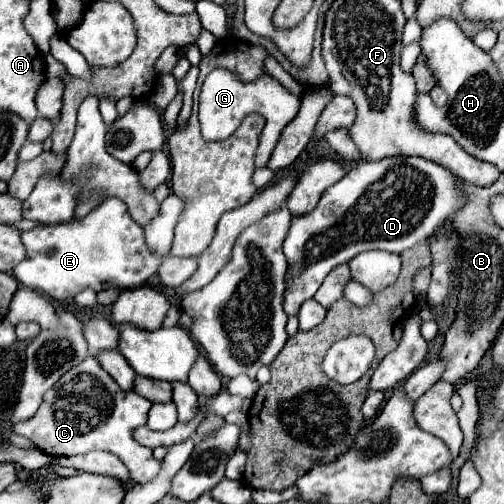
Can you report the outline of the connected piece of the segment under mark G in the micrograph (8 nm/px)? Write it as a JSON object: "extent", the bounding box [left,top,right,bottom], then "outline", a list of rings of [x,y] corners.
{"extent":[199,68,301,168],"outline":[[[217,68],[213,70],[201,88],[201,98],[199,98],[199,122],[201,122],[201,132],[207,140],[225,140],[229,134],[235,132],[235,128],[243,122],[243,118],[251,112],[263,114],[267,118],[265,132],[259,136],[259,148],[255,152],[255,166],[263,168],[267,166],[273,148],[279,142],[281,130],[297,116],[301,106],[301,98],[285,90],[273,76],[265,74],[257,82],[241,82],[239,76],[227,68]]]}

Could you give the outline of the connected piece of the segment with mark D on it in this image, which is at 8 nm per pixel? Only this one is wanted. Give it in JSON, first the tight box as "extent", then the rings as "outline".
{"extent":[283,156,465,316],"outline":[[[389,156],[383,160],[359,162],[321,196],[313,212],[293,218],[291,222],[283,246],[287,256],[287,290],[283,294],[283,308],[287,316],[295,316],[301,304],[315,296],[317,288],[335,266],[349,262],[365,250],[401,254],[415,244],[429,240],[435,228],[463,204],[465,194],[451,172],[431,160],[419,156]]]}

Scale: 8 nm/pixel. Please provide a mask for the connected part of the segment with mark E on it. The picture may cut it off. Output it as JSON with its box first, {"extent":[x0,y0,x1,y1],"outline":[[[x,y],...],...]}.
{"extent":[13,198,163,300],"outline":[[[107,198],[101,206],[91,210],[83,220],[71,220],[55,226],[35,226],[33,230],[21,232],[21,242],[25,246],[25,260],[21,260],[13,274],[21,286],[33,288],[37,292],[45,292],[55,300],[67,300],[79,294],[85,288],[93,288],[95,292],[109,290],[107,286],[121,286],[117,290],[129,290],[145,284],[151,276],[157,274],[163,256],[155,254],[147,242],[143,228],[129,216],[125,202],[117,198]]]}

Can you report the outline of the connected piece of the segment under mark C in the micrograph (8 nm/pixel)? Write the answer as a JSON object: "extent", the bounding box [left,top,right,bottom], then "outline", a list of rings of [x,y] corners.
{"extent":[13,356,161,484],"outline":[[[87,356],[81,364],[65,372],[45,394],[37,414],[15,424],[13,430],[51,456],[77,456],[91,450],[111,452],[129,468],[133,482],[145,484],[159,474],[161,460],[155,460],[153,450],[141,446],[133,438],[133,430],[147,424],[147,412],[151,406],[153,404],[137,392],[123,392],[119,384],[101,368],[99,360]]]}

